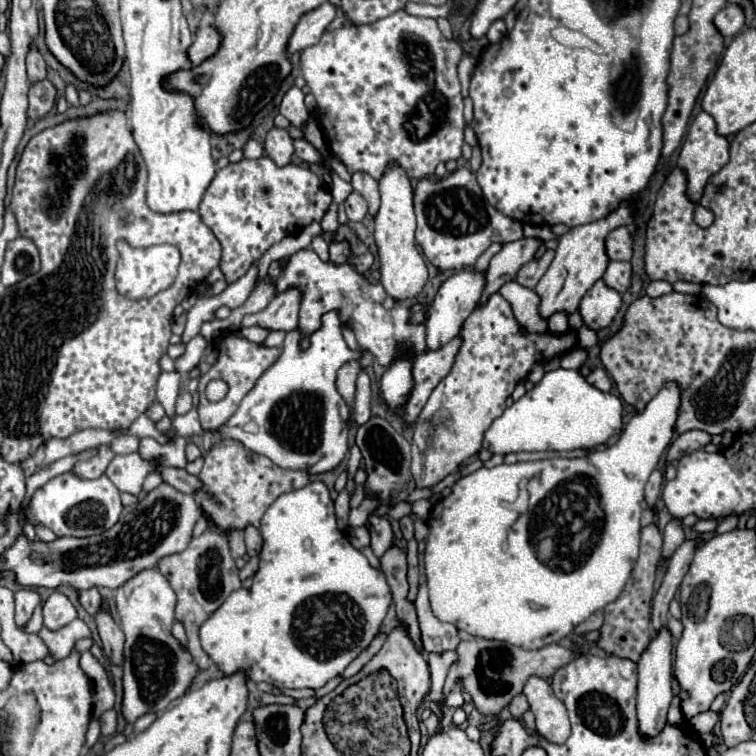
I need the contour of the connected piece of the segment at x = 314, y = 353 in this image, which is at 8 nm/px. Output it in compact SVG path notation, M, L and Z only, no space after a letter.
M336 310L322 316L322 326L310 334L308 348L302 348L300 342L300 328L286 334L280 358L244 396L236 414L220 428L220 436L242 442L250 452L262 454L282 468L324 474L334 470L348 452L350 408L336 390L336 372L354 358L354 352L342 338Z

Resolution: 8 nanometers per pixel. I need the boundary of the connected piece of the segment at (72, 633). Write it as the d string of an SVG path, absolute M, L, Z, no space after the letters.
M76 618L70 624L58 628L58 630L48 630L46 626L42 626L38 636L48 646L48 652L50 652L48 656L52 656L54 660L60 660L60 658L66 658L72 652L74 644L80 638L88 638L90 630L88 630L88 626L80 618Z

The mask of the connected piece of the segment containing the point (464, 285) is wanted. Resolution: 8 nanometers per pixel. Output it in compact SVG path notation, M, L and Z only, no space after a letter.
M466 266L452 274L448 280L444 280L434 296L434 302L428 308L428 320L426 320L426 344L428 350L438 350L440 346L448 344L454 336L458 336L462 322L470 316L470 312L476 308L482 292L486 286L486 274L476 272L474 266Z

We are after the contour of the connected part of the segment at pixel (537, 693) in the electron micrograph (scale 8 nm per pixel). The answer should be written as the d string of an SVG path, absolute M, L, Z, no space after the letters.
M530 678L524 686L530 710L536 716L536 732L552 744L564 744L570 734L566 706L554 696L550 682L544 678Z

